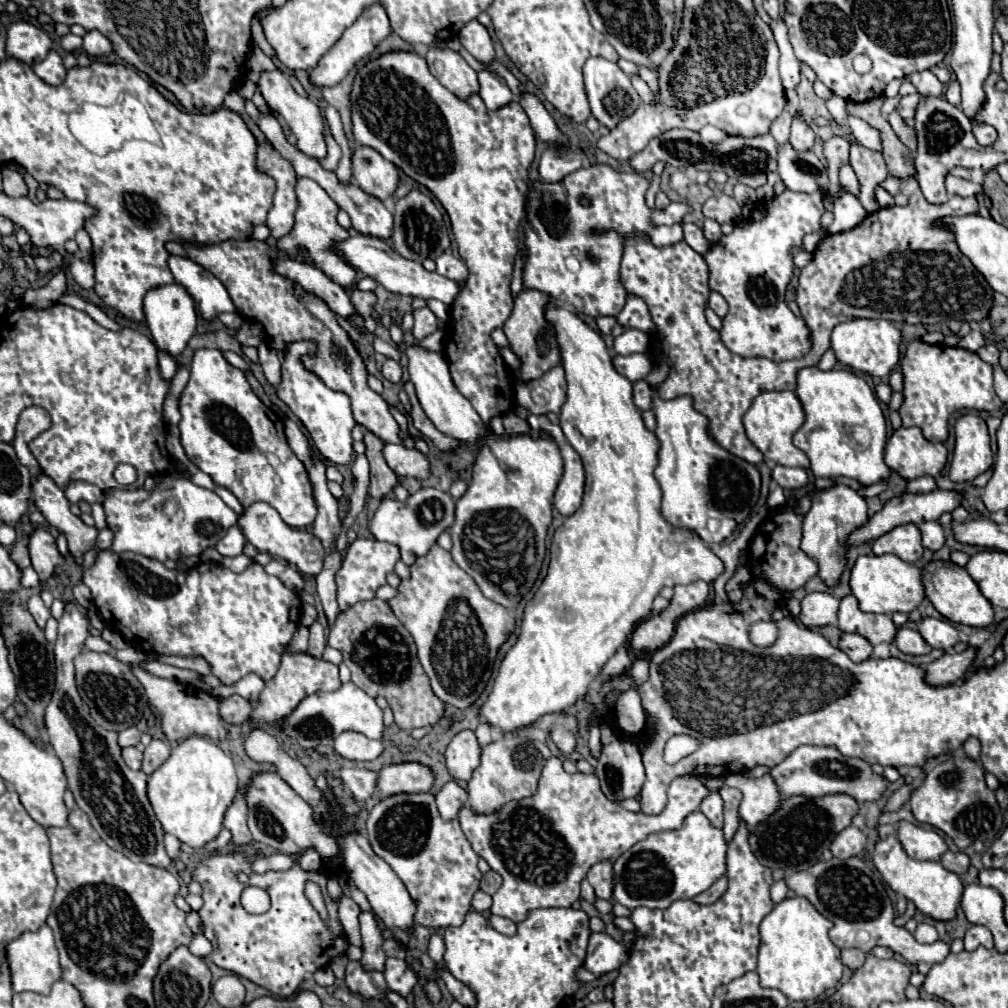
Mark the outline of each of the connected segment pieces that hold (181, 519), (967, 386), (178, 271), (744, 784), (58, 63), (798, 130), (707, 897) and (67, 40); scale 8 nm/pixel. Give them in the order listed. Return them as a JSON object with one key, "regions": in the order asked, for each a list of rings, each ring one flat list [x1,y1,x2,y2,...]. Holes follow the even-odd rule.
{"regions":[[[166,476,152,492,142,488,138,490,108,490,104,492,104,512,108,526,114,530,114,552,134,552,154,560,178,560,180,556,200,556,202,550,214,546,222,532,232,528,238,520,238,514,222,502,216,492,196,486,188,478],[172,498,178,504,174,516,162,514,162,504]],[[912,340,906,346,902,358,904,374,904,404,900,406,902,426,920,428,928,442,946,442,948,438,948,416,954,410,974,408,974,410,998,410,1002,400,994,392,992,384,992,366,980,360,976,352,944,346,944,344,926,344,922,340]],[[170,256,168,266,178,284,184,284,188,294,198,304,200,314,210,320,220,312,236,312,226,288,206,268,184,256]],[[728,774,726,786,740,788,744,798,740,804,740,818,748,826,756,826,764,822,772,812,780,810,782,798,780,790,770,774,764,774,762,778,746,778,744,774]],[[50,50,46,60,34,66,34,72,38,78,42,78,50,86,60,86,66,78,66,68,62,64,62,58,54,50]],[[794,120,792,122,792,134,790,134,790,144,798,152,808,152,814,148,814,132,804,120]],[[722,876,720,880,716,880,716,884,712,884,706,892,702,892,700,896,696,896,694,900,696,900,698,904,714,904,714,902,726,892,726,888,728,888,728,878]],[[72,32,62,36,62,48,68,52,78,52,78,50,82,50,82,38,72,34]]]}

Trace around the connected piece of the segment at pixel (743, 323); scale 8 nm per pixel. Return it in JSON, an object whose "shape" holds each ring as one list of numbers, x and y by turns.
{"shape":[[790,192,776,196,772,202,764,206,766,218,760,222,742,222,736,224,734,232,728,236,722,236,706,254,704,260,710,270,710,290,720,292,730,310,722,320,722,342,724,346,738,354,738,356,766,356,774,360,788,360,788,358,800,358,804,352,808,352,808,328,802,318,796,318,790,308,784,302,786,286,792,278,794,272,794,254,802,248,802,236,820,232,820,218,824,214,824,204,822,204,822,194,800,194,800,192]]}

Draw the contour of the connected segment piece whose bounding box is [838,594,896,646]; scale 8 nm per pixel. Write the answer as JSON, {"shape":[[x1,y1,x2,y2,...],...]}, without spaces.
{"shape":[[852,594,840,600,838,628,842,632,854,632,864,636,872,646,880,642,892,642,896,636,896,626,888,614,860,612,858,600]]}

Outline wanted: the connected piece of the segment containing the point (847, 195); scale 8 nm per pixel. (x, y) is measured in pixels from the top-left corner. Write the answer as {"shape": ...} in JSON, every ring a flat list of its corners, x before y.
{"shape":[[840,188,838,196,834,198,834,222,828,226,828,232,838,234,838,232,852,230,866,216,868,216,868,212,864,210,860,198,856,194,848,192,846,188]]}

